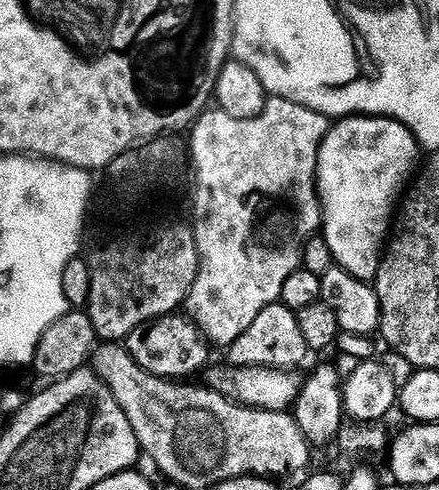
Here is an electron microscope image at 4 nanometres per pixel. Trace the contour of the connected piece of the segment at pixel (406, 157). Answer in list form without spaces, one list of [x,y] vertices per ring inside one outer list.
[[[346,116],[338,119],[317,151],[317,194],[321,197],[323,235],[336,267],[349,272],[356,280],[376,281],[395,220],[395,205],[419,168],[417,152],[419,145],[411,130],[388,116]]]

